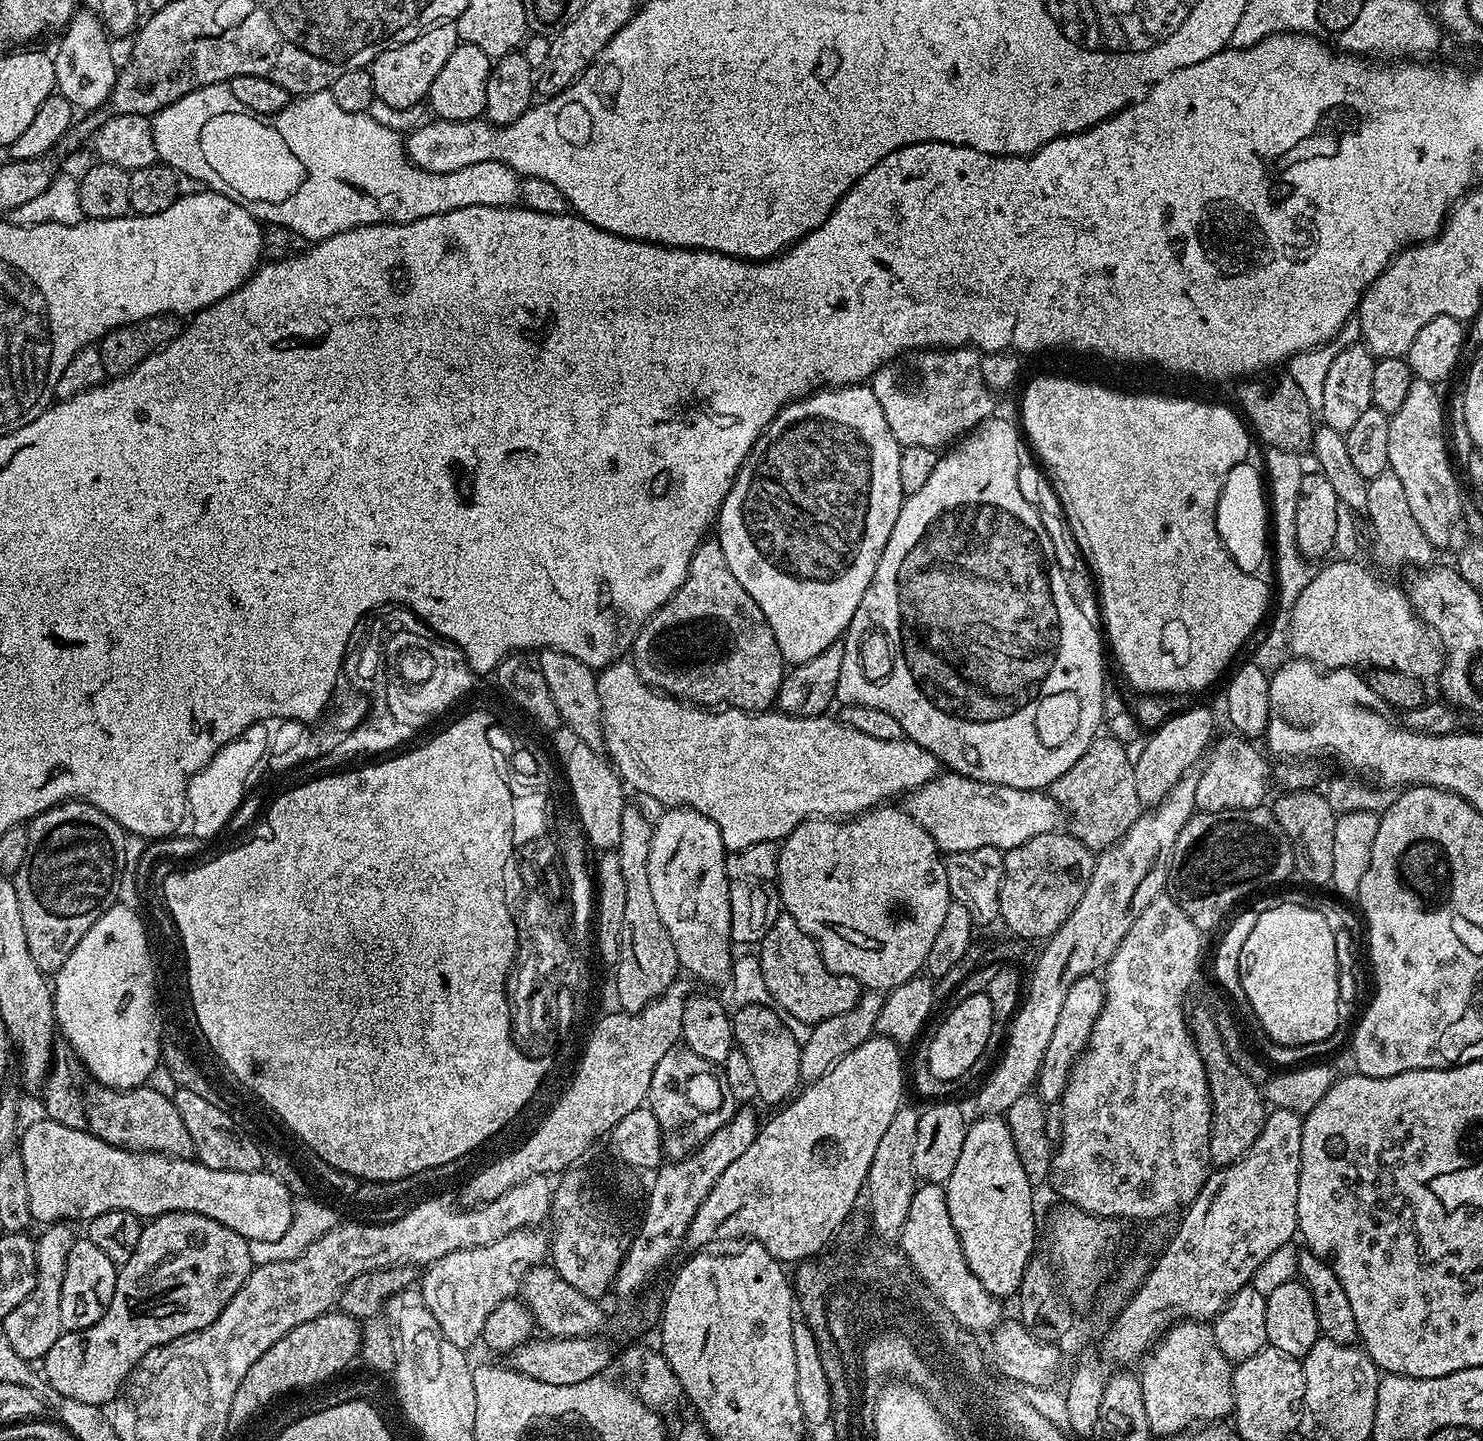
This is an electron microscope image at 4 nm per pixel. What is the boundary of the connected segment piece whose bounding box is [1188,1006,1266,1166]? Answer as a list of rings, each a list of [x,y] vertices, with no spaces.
[[[1207,1007],[1191,1009],[1188,1016],[1188,1029],[1202,1054],[1206,1066],[1206,1080],[1212,1095],[1212,1129],[1210,1130],[1210,1154],[1212,1164],[1223,1166],[1232,1164],[1246,1155],[1254,1146],[1258,1134],[1262,1134],[1266,1115],[1266,1100],[1261,1089],[1252,1081],[1251,1075],[1244,1072],[1241,1061],[1230,1058],[1222,1037],[1218,1034],[1215,1020]]]

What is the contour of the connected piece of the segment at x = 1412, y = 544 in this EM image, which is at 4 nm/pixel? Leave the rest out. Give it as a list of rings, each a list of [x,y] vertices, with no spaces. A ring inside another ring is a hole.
[[[1389,470],[1368,481],[1364,512],[1372,528],[1373,546],[1370,551],[1372,556],[1376,555],[1382,563],[1389,564],[1392,568],[1398,567],[1399,564],[1428,566],[1433,563],[1433,546],[1426,538],[1426,534],[1422,534],[1422,526],[1418,526],[1406,502],[1406,493],[1398,474]]]

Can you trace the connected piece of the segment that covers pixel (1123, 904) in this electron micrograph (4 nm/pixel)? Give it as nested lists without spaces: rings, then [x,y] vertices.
[[[1196,774],[1183,776],[1161,804],[1141,811],[1125,836],[1095,857],[1092,877],[1086,886],[1086,894],[1082,894],[1082,902],[1078,902],[1074,914],[1062,922],[1060,929],[1047,937],[1045,948],[1032,968],[1032,977],[1029,980],[1027,977],[1026,991],[1006,1029],[1004,1053],[976,1096],[977,1113],[1007,1113],[1017,1098],[1033,1091],[1036,1075],[1046,1058],[1046,1046],[1050,1046],[1054,1026],[1058,1026],[1062,1002],[1066,1002],[1070,986],[1080,976],[1099,973],[1118,950],[1122,938],[1126,938],[1130,926],[1134,926],[1138,914],[1165,891],[1172,847],[1178,842],[1178,834],[1182,834],[1182,826],[1186,826],[1193,812],[1197,811],[1194,792],[1198,790],[1198,780]]]

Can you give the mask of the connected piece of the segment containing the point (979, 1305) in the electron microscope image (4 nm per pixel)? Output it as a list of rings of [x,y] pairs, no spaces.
[[[921,1183],[917,1187],[914,1198],[910,1201],[910,1210],[906,1213],[906,1226],[902,1226],[898,1248],[904,1253],[919,1283],[940,1299],[942,1306],[962,1327],[977,1334],[988,1334],[1002,1319],[1001,1301],[991,1296],[986,1286],[982,1286],[982,1282],[974,1278],[970,1266],[966,1266],[954,1222],[950,1222],[944,1189],[943,1184]]]

